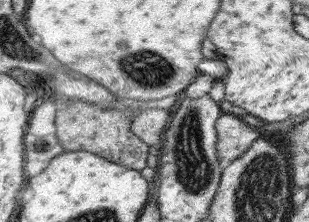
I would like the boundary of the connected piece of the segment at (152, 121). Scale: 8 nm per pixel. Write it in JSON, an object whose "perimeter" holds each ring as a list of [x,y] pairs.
{"perimeter":[[[160,108],[142,109],[140,113],[134,115],[130,130],[134,132],[134,136],[144,140],[151,151],[155,151],[161,145],[162,134],[171,118],[170,111]]]}

